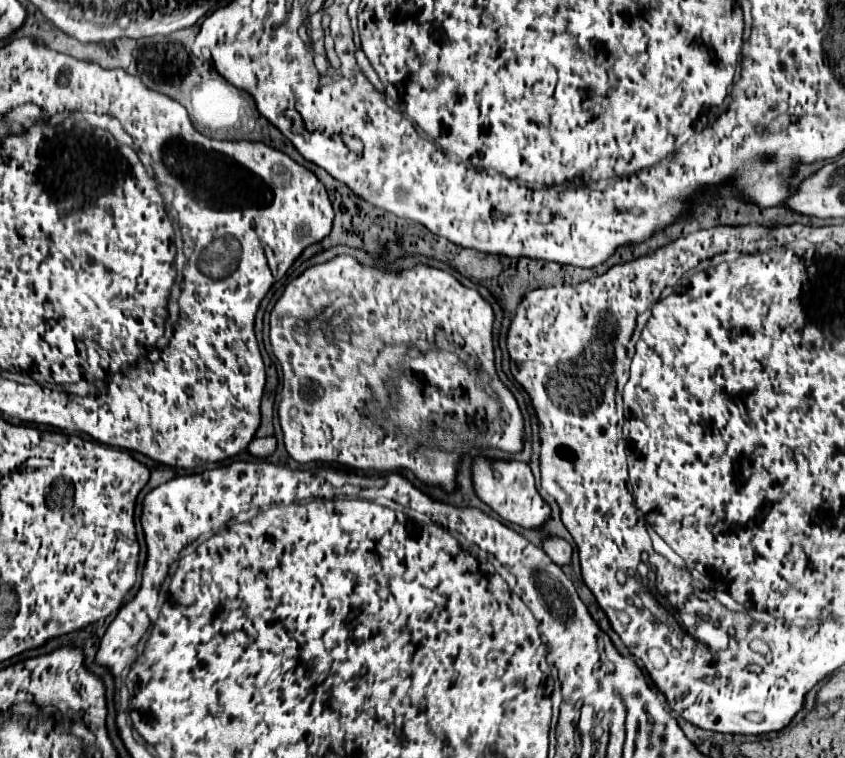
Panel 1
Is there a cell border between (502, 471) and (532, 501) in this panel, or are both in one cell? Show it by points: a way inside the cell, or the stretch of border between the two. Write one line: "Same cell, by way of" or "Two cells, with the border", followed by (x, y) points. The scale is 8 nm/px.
Same cell, by way of (507, 480), (519, 500)

